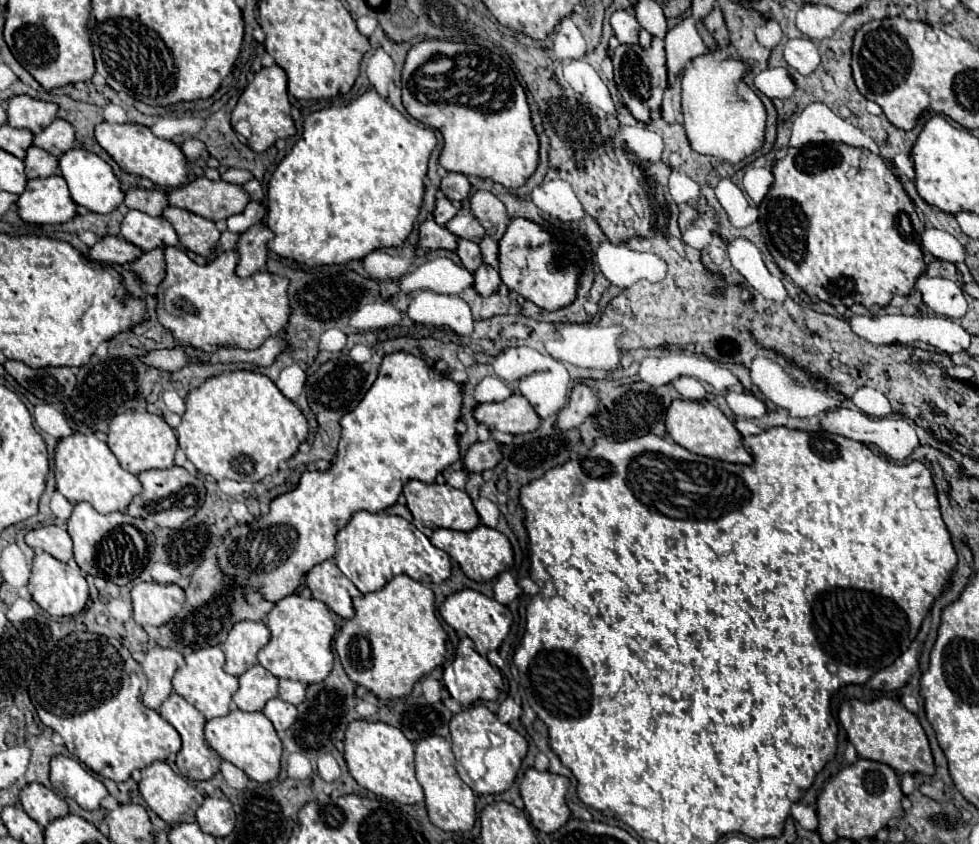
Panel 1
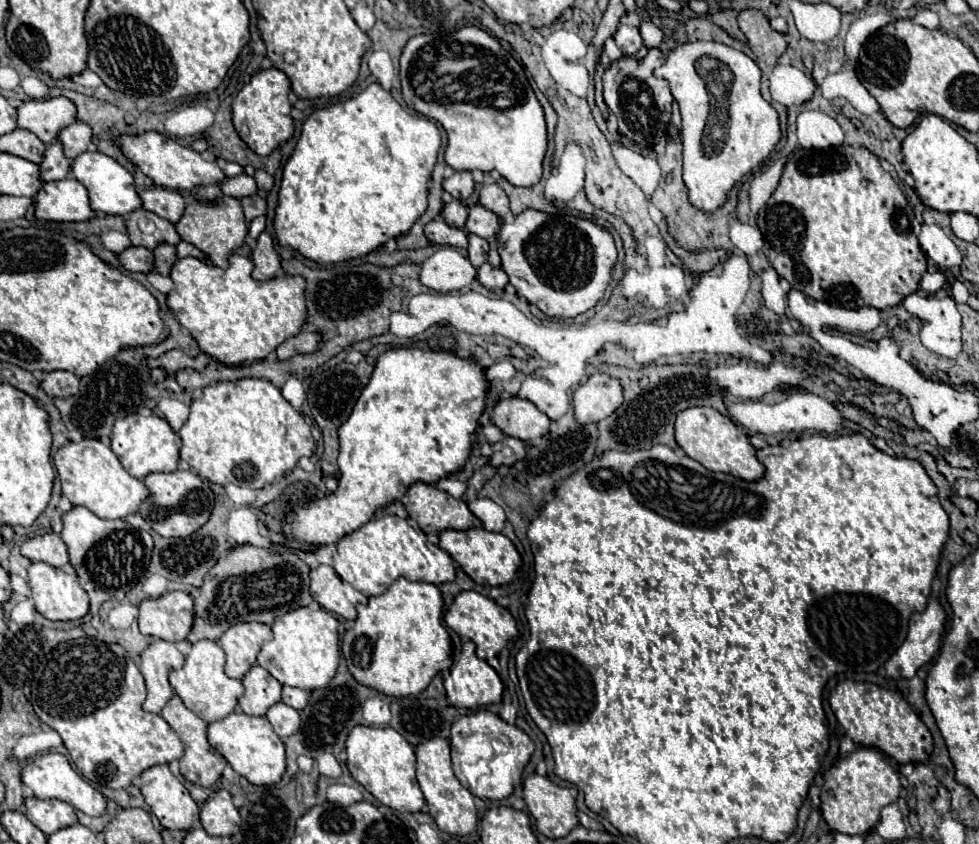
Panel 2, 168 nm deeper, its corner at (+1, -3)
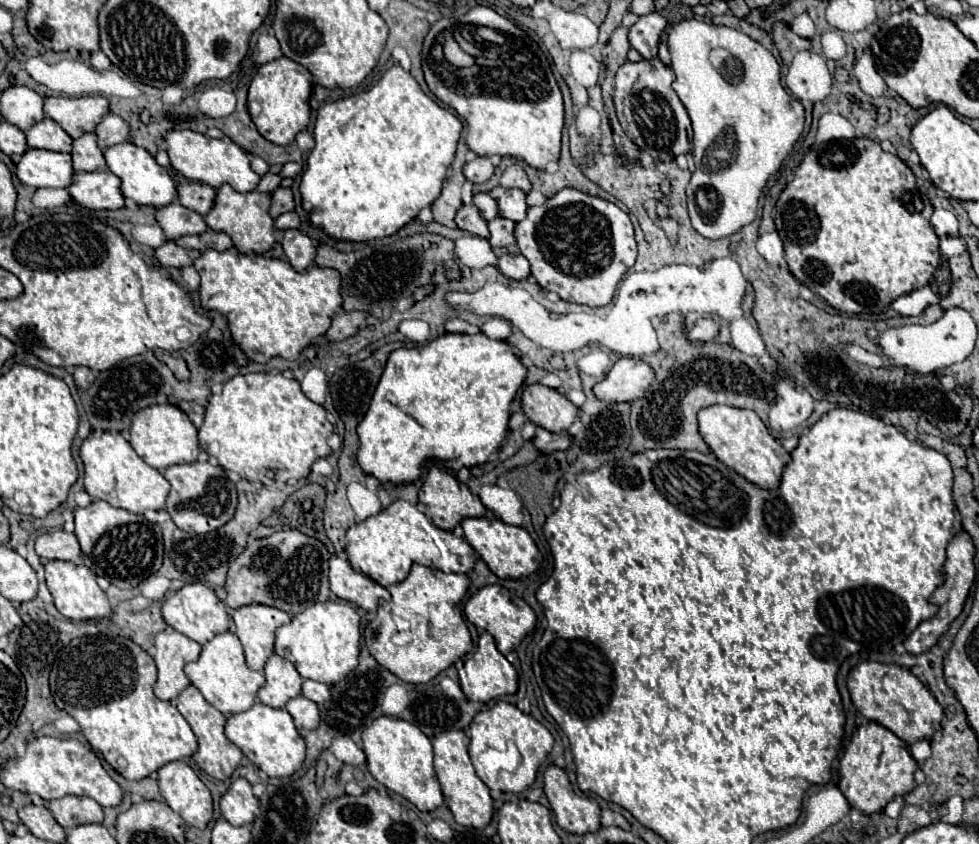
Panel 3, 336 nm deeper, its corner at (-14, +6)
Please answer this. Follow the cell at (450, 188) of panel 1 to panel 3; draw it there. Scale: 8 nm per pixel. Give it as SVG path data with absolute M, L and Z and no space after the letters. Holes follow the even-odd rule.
M477 156L475 160L467 162L465 168L463 168L463 174L467 180L471 180L473 184L481 184L481 182L487 182L495 172L495 166L491 164L489 158L481 158Z

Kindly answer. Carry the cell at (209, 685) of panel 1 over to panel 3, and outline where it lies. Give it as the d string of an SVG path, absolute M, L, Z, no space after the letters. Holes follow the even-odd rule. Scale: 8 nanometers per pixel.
M231 632L219 634L213 640L209 640L203 646L203 654L199 656L199 660L187 664L185 674L191 680L191 684L205 696L205 700L225 716L249 710L257 702L257 690L265 684L263 672L247 668L241 642Z

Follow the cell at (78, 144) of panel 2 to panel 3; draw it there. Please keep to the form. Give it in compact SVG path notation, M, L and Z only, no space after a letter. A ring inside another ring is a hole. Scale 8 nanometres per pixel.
M107 114L107 116L101 120L101 124L99 124L99 128L95 130L95 134L97 134L97 138L99 138L99 148L101 148L101 150L131 140L129 124L123 122L123 118L117 116L117 114Z

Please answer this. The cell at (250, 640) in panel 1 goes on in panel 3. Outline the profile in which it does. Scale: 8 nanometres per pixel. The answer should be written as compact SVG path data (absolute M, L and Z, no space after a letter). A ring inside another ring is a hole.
M247 604L233 612L233 620L245 650L247 666L261 672L273 654L275 630L283 624L289 624L289 614L265 604Z

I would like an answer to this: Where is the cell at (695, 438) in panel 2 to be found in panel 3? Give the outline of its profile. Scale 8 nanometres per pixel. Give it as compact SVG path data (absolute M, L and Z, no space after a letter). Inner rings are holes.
M711 406L699 412L699 432L709 444L711 452L735 470L739 476L763 490L777 490L781 472L791 460L791 454L771 436L761 418L751 410L739 410L731 406Z

